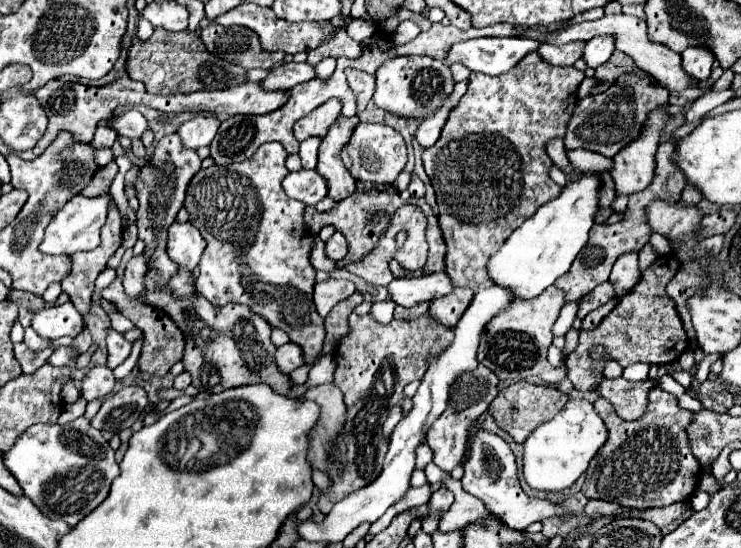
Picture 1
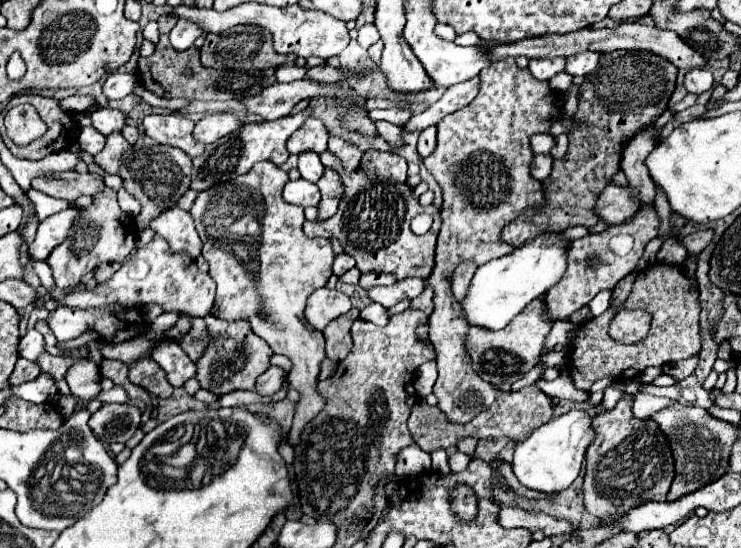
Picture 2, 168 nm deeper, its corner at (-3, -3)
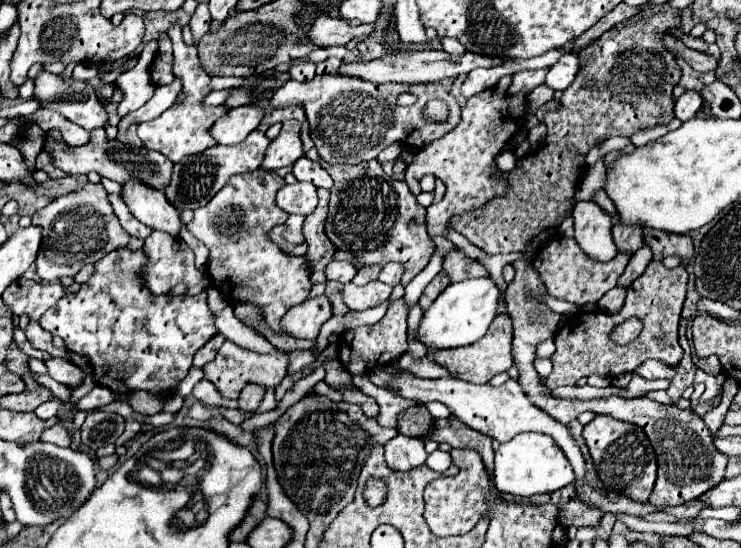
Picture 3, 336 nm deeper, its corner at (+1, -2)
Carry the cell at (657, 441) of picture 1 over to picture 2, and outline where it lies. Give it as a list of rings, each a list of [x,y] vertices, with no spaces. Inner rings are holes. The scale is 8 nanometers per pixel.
[[[624,395],[612,411],[594,417],[596,439],[586,451],[584,505],[602,523],[646,501],[664,501],[674,479],[674,461],[664,433],[654,421],[636,419],[630,407],[632,397]]]

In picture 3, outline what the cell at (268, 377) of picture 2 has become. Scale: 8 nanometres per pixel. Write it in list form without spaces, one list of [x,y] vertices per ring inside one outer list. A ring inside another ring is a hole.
[[[254,382],[246,384],[246,388],[242,390],[242,394],[238,398],[238,402],[240,402],[238,408],[240,410],[256,410],[260,406],[260,402],[264,400],[266,392],[268,392],[268,388],[262,384],[254,384]]]

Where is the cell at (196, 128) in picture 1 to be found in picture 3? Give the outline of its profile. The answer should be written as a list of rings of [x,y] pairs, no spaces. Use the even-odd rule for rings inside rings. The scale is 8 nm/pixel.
[[[256,106],[230,108],[212,124],[210,136],[218,144],[240,144],[260,124],[262,116],[264,116],[262,108]]]

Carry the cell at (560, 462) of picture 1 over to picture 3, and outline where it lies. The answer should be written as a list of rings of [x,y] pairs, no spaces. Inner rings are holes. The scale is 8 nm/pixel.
[[[522,432],[512,440],[504,442],[496,450],[496,464],[494,464],[494,482],[496,488],[502,492],[510,492],[516,496],[532,496],[532,494],[550,494],[560,490],[576,480],[566,454],[552,436],[538,434],[538,432]]]

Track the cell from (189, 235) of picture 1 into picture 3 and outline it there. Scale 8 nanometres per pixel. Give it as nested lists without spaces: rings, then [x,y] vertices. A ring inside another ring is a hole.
[[[138,180],[124,184],[124,202],[130,212],[152,230],[162,230],[170,236],[178,236],[184,226],[180,212],[168,202],[162,190],[146,188],[146,184]]]

